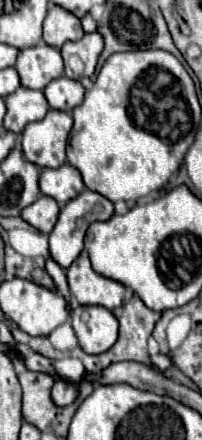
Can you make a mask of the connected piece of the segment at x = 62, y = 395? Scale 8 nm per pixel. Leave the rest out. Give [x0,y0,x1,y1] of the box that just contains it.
[51,381,77,407]

